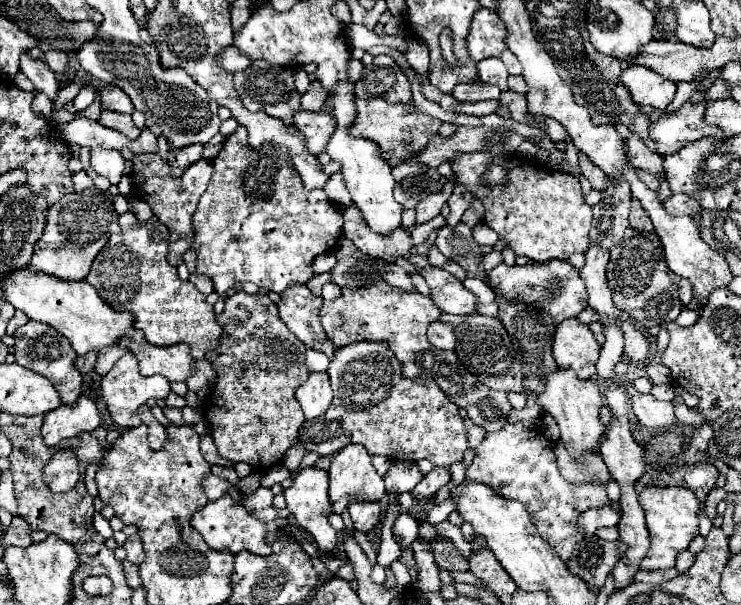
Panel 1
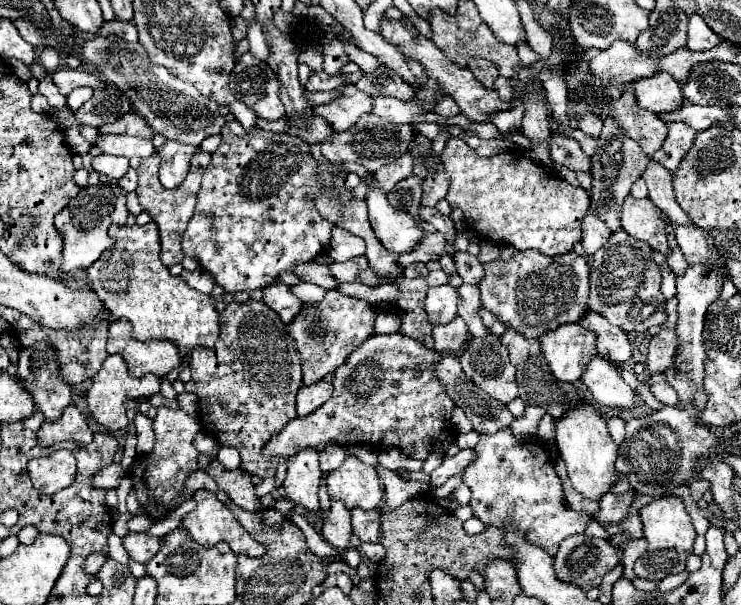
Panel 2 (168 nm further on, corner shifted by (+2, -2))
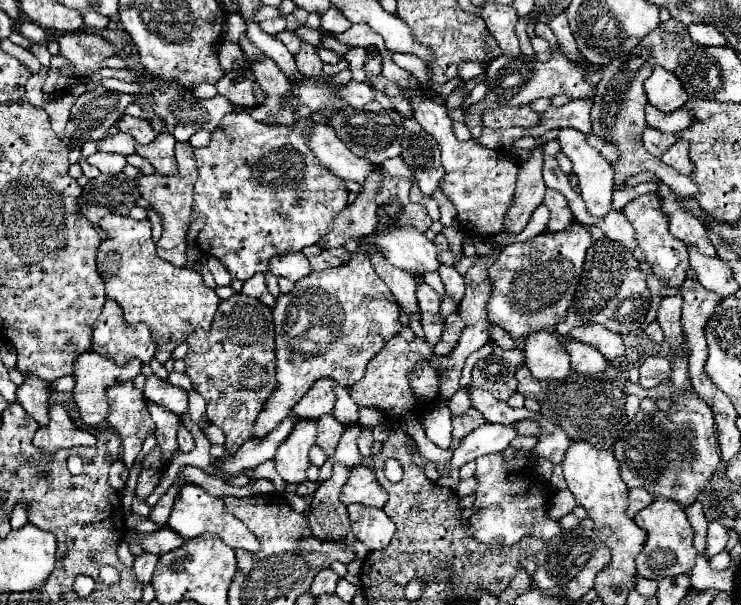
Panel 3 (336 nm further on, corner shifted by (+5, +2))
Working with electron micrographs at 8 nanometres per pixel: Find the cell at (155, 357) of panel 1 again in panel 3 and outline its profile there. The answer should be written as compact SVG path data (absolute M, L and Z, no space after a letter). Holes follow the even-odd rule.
M106 300L102 316L98 316L92 332L94 352L110 356L118 366L132 358L150 364L156 356L156 344L146 324L126 326L122 308L114 300Z

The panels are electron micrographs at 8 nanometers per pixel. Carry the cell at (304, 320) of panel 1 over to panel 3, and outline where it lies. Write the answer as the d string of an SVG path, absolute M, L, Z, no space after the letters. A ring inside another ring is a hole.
M256 274L256 276L252 276L250 280L246 280L242 292L244 292L246 296L258 298L260 302L264 302L264 304L270 306L270 308L274 308L274 304L276 304L276 298L274 298L274 296L268 292L268 288L266 288L264 274Z

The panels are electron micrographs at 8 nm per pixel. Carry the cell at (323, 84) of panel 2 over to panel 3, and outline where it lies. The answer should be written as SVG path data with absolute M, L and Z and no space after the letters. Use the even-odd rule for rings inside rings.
M302 44L300 52L296 54L296 64L298 70L306 76L306 78L314 78L314 76L322 76L322 60L318 58L318 54L314 52L314 48L310 44Z

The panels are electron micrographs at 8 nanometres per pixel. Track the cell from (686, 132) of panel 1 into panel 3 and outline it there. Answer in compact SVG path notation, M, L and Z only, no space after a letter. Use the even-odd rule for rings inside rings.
M680 136L676 138L674 146L668 148L666 154L660 156L660 160L662 160L664 164L676 168L680 174L692 174L694 164L692 164L690 158L688 158L688 144L686 144L686 140L682 140Z

